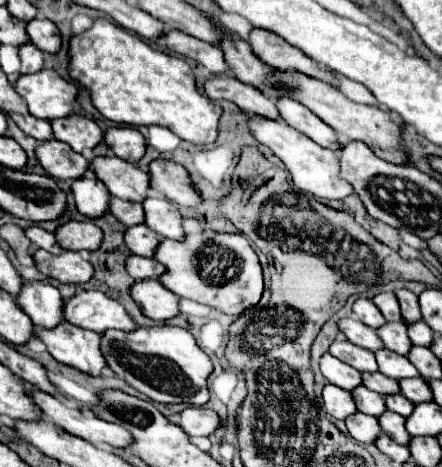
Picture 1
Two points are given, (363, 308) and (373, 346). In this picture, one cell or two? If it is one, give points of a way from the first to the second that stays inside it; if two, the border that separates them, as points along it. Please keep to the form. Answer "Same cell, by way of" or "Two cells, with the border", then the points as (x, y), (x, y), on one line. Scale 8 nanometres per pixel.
Two cells, with the border (352, 316), (355, 319), (358, 319), (360, 322), (363, 322), (366, 326), (374, 328), (374, 330), (377, 331)

